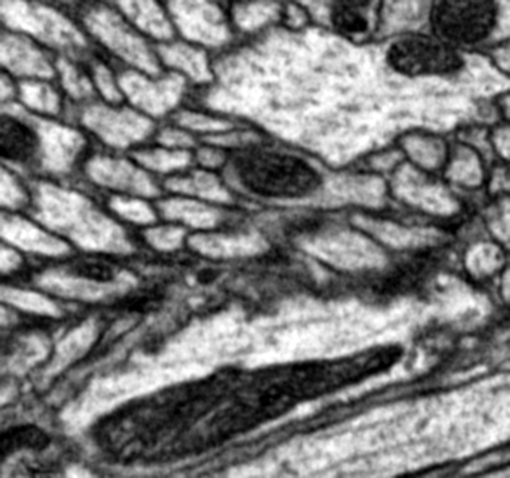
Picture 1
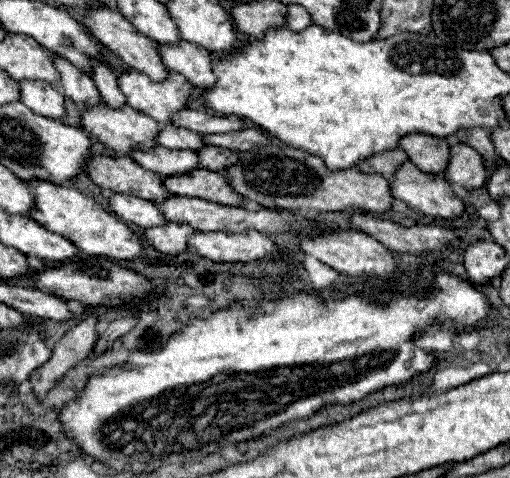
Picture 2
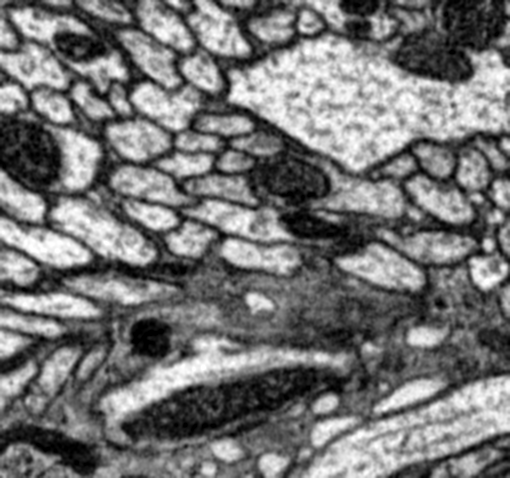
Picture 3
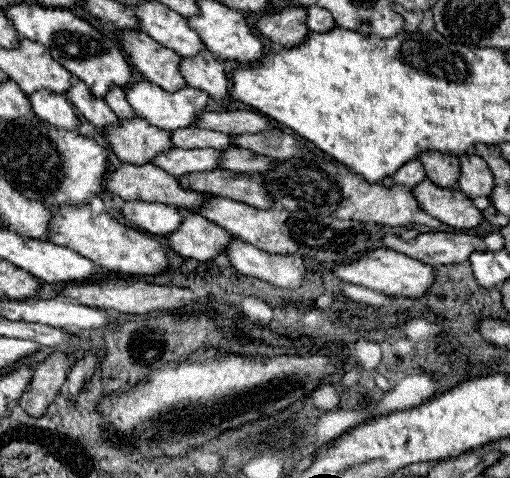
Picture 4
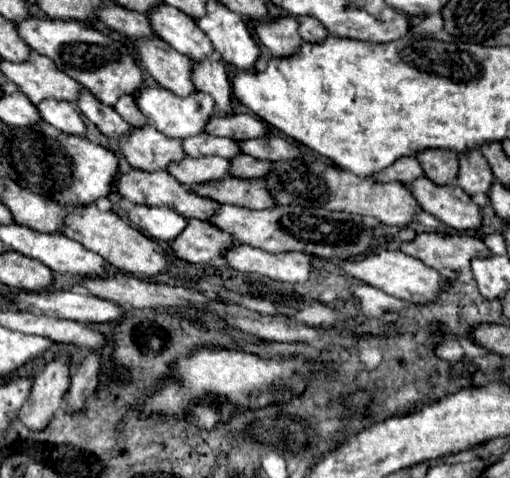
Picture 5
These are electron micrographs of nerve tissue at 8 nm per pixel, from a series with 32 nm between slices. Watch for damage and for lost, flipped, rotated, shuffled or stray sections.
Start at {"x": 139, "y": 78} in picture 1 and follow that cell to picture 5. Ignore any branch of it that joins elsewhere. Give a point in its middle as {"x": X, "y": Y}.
{"x": 178, "y": 118}

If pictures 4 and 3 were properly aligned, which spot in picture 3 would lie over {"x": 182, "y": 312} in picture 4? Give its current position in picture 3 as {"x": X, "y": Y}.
{"x": 178, "y": 305}

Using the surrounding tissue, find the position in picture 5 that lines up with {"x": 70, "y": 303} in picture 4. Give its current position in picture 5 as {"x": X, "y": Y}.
{"x": 76, "y": 293}

